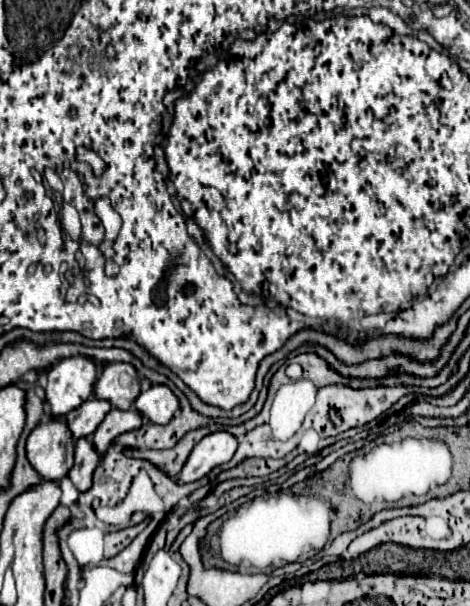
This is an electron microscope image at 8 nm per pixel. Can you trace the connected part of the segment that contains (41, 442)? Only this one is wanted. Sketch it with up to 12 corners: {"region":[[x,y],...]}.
{"region":[[40,422],[26,442],[28,462],[46,482],[74,466],[64,422]]}

